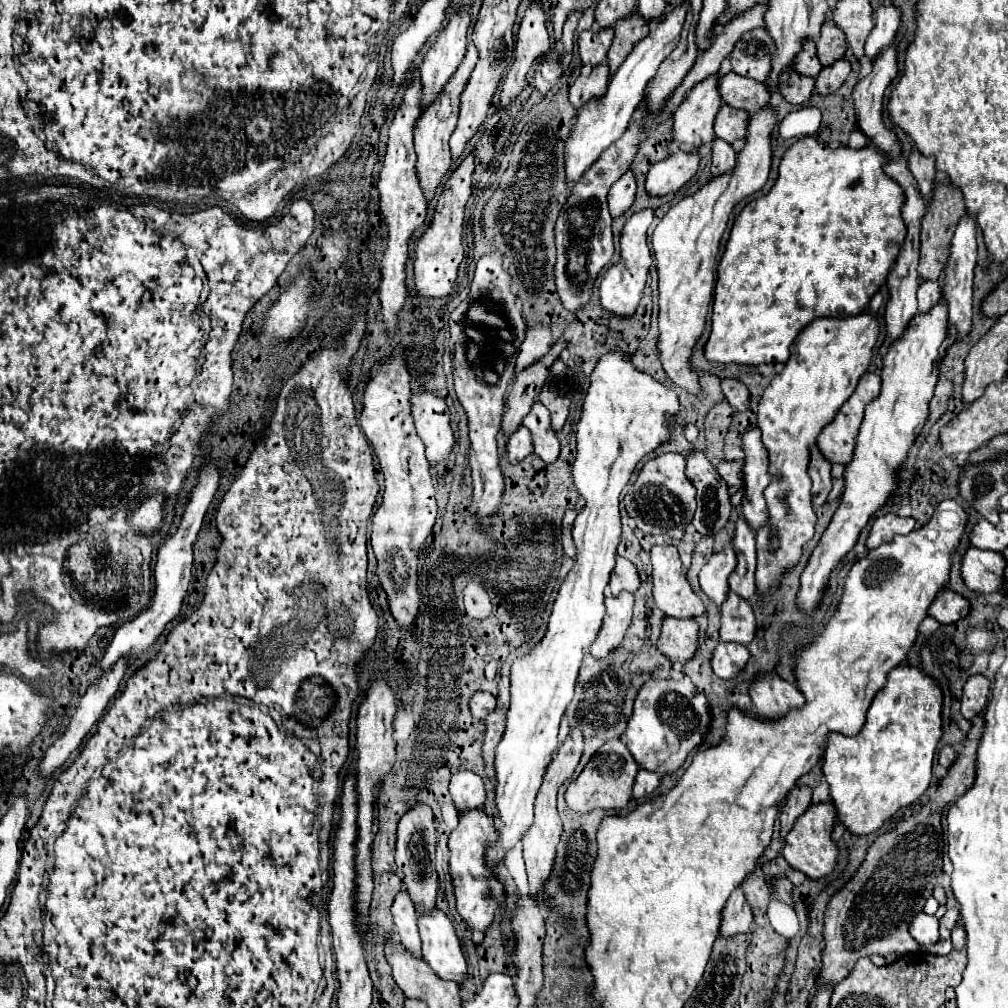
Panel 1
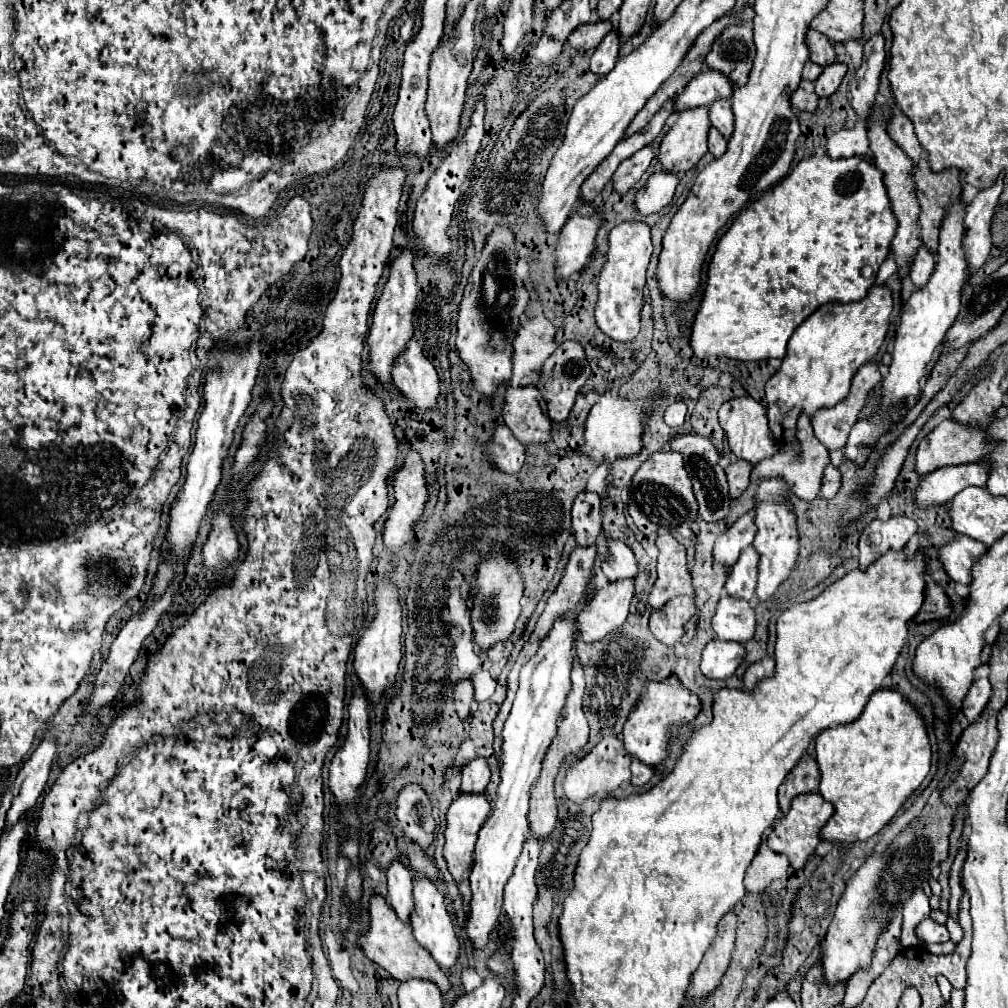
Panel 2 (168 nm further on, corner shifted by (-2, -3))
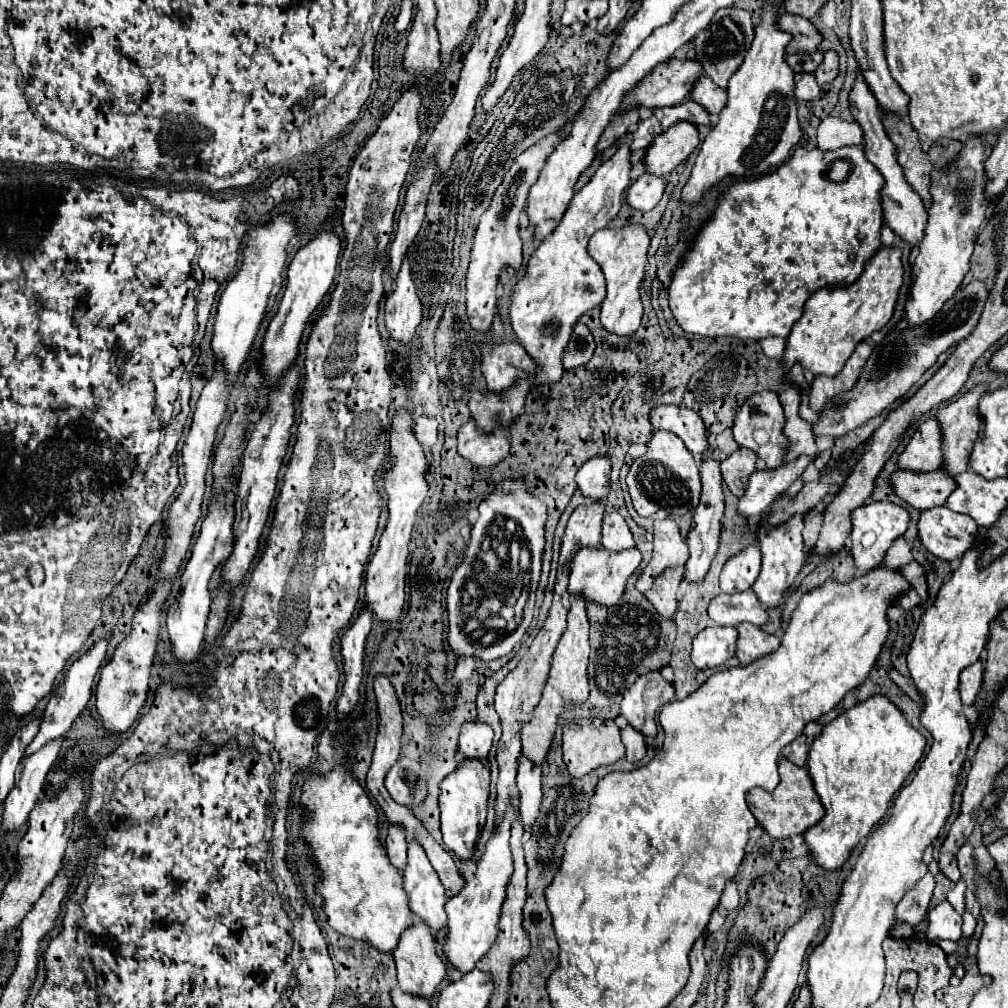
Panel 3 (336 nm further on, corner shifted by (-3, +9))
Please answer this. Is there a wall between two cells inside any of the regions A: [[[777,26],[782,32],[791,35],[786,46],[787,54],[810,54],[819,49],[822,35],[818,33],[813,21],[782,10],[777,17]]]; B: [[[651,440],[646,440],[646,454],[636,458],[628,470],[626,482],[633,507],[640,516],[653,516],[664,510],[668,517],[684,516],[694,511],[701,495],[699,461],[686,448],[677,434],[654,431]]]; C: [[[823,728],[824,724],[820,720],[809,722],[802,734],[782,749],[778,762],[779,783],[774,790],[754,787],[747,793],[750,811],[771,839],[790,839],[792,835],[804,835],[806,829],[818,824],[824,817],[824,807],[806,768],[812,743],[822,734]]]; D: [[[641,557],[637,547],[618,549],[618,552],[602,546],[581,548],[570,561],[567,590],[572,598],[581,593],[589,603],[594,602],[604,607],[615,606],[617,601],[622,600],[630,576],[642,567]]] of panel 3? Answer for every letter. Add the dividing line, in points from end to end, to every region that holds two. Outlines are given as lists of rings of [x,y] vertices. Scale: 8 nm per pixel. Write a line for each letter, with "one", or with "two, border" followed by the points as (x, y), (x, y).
A: one
B: one
C: two, border (781, 757), (784, 756), (805, 768)
D: one

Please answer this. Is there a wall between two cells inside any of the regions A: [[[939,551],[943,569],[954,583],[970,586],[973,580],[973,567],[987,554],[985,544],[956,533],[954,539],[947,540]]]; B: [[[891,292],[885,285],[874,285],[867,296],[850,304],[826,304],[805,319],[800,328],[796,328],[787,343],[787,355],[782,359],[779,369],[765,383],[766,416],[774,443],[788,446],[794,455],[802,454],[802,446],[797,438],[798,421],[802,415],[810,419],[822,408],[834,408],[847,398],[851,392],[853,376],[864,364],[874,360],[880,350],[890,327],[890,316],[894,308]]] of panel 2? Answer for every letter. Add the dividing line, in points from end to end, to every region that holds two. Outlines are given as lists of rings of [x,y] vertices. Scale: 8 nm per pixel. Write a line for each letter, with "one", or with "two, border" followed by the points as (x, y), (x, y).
A: one
B: one

